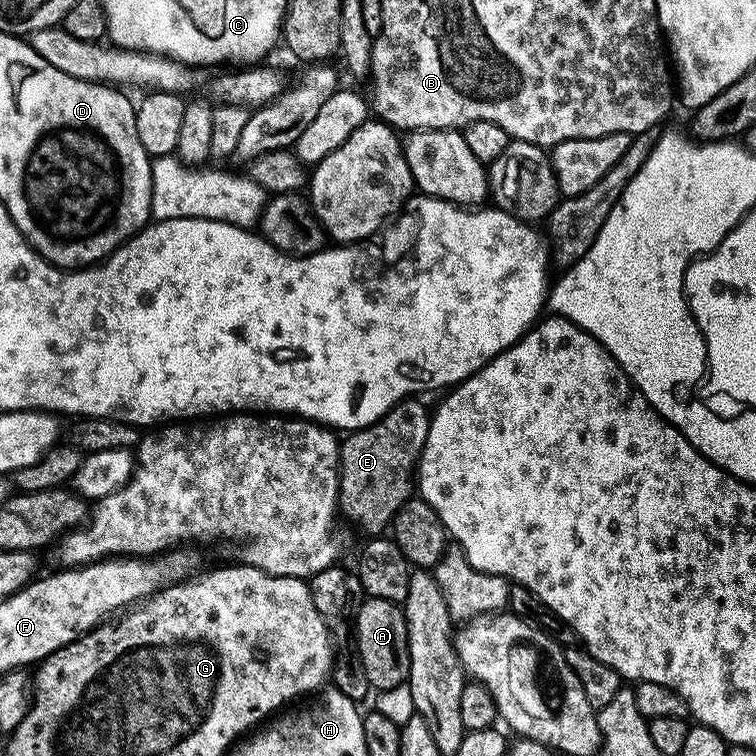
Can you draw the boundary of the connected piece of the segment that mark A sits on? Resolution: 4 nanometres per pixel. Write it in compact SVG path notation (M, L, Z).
M373 596L363 600L356 611L354 643L356 652L362 658L366 678L372 683L373 689L384 692L407 681L410 670L410 650L406 634L406 618L401 605L390 602L386 598Z

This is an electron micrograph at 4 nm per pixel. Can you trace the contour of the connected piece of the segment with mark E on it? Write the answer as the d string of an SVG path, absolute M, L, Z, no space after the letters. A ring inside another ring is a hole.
M409 398L400 401L391 412L388 412L378 422L374 422L365 428L357 428L343 437L340 446L340 502L338 512L354 523L360 524L364 532L368 534L380 534L391 525L396 511L404 505L414 492L414 473L418 467L420 451L424 448L426 434L428 433L428 421L430 408L423 404L423 399Z

